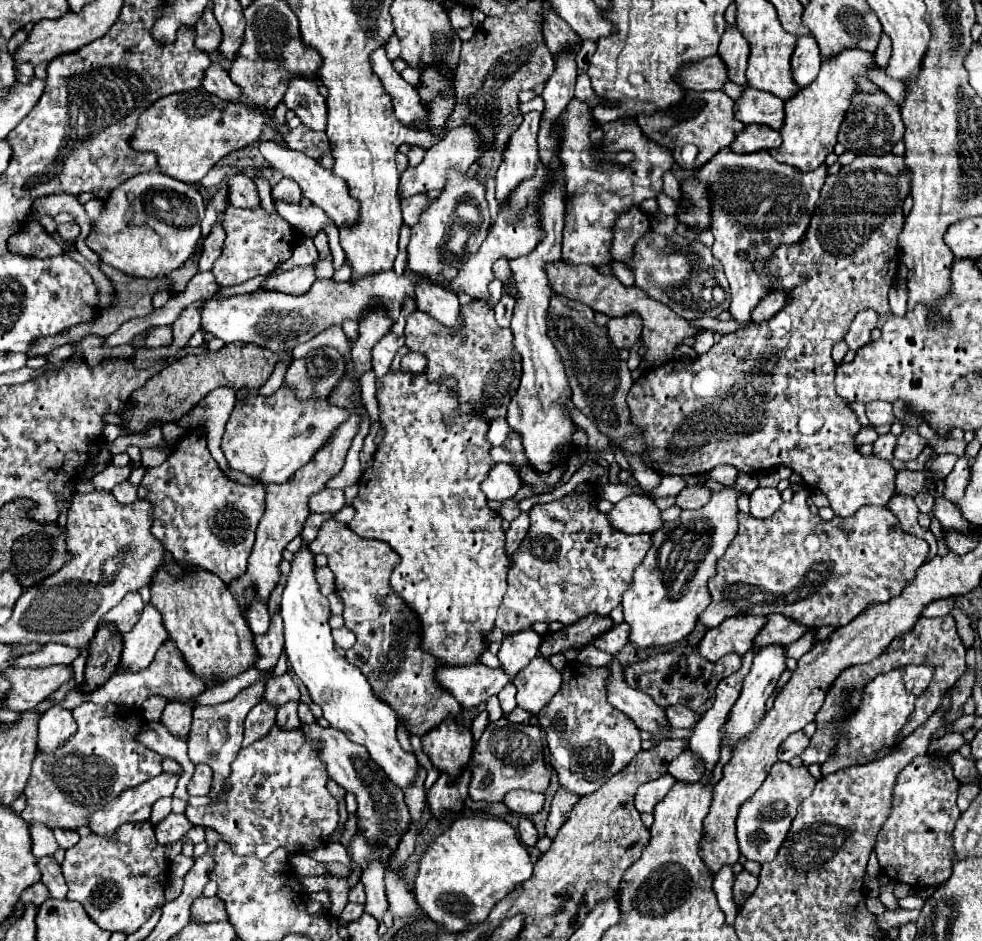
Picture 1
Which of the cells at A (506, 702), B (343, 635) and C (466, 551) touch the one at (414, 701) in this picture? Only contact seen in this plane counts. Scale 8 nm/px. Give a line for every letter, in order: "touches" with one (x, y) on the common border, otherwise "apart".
A: apart
B: touches (353, 633)
C: touches (394, 593)

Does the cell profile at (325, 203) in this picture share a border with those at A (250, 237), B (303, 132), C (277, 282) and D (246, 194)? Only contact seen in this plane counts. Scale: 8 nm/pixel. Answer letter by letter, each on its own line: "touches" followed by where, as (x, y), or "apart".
A: apart
B: touches (298, 150)
C: apart
D: apart

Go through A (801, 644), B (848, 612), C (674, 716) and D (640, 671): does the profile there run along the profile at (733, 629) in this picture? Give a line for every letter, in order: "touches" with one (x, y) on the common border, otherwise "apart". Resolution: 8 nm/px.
A: apart
B: touches (735, 616)
C: apart
D: touches (719, 658)

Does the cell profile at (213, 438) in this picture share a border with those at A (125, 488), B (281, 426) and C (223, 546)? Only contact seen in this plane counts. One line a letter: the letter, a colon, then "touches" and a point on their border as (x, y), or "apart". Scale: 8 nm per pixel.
A: apart
B: touches (224, 453)
C: touches (221, 468)

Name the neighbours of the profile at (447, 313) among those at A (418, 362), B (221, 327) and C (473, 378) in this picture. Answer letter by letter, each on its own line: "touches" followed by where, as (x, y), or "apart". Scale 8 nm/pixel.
A: apart
B: touches (414, 285)
C: touches (440, 321)

